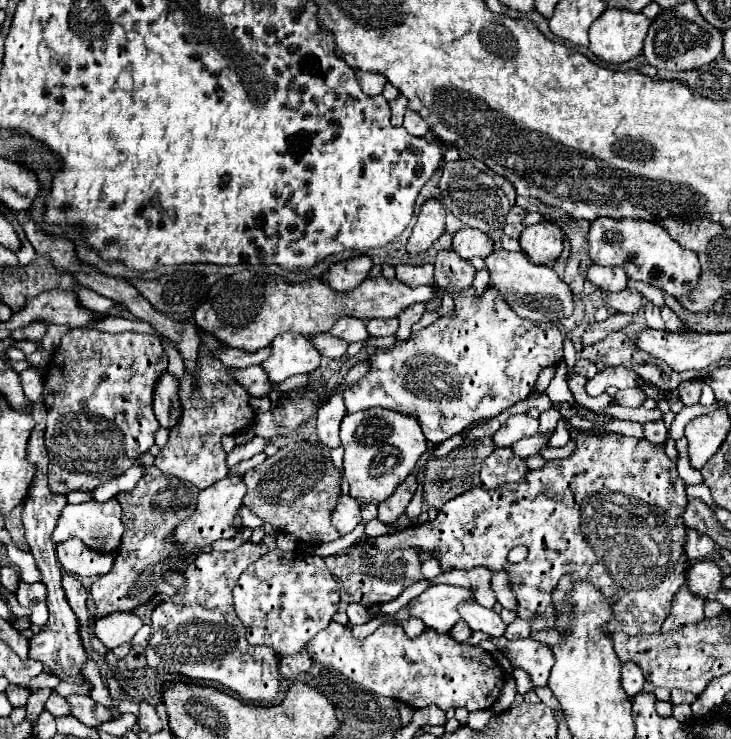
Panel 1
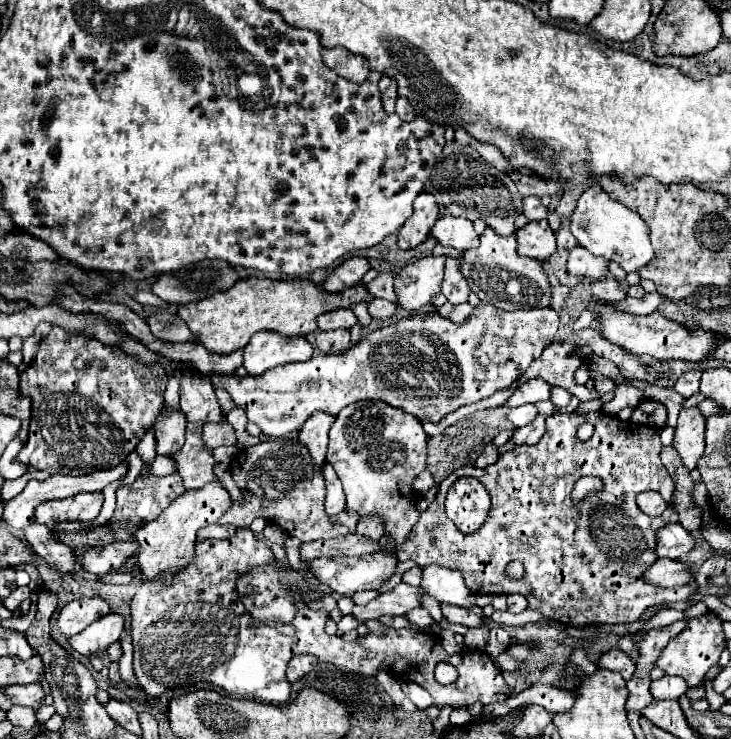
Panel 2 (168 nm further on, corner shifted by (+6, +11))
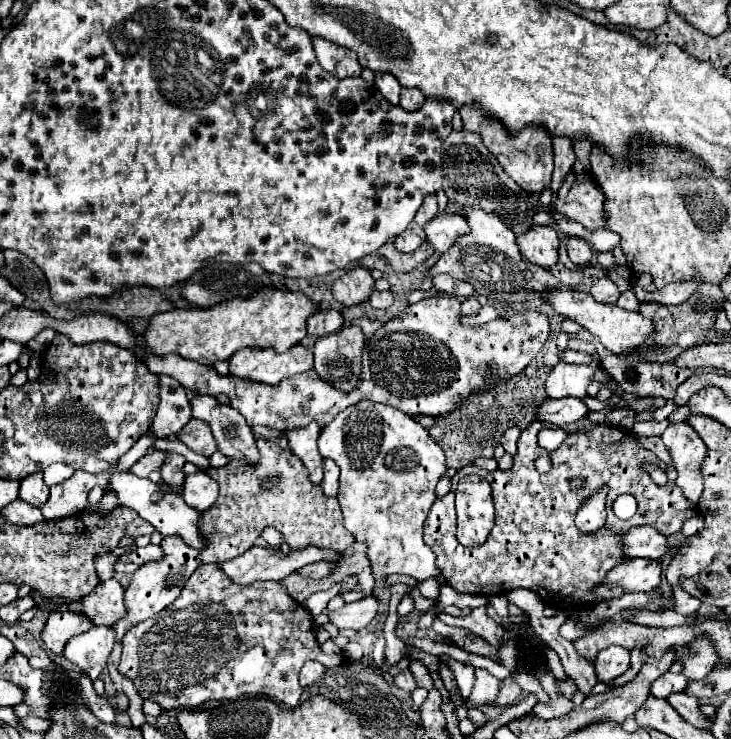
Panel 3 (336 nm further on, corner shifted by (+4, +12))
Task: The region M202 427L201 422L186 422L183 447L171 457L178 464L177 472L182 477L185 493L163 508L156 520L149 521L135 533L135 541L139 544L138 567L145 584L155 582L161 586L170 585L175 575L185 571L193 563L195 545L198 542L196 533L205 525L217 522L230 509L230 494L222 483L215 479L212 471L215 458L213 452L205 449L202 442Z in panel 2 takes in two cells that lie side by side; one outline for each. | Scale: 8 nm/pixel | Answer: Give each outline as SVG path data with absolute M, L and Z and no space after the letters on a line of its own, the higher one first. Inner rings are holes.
M186 422L183 447L171 457L178 464L177 472L182 477L185 491L201 489L216 480L212 471L215 458L213 452L205 449L202 442L202 427L201 422Z
M219 480L211 481L201 489L185 491L183 495L173 500L160 513L156 520L149 521L135 533L138 541L138 567L145 584L158 583L161 586L170 585L174 576L185 571L195 559L197 534L205 525L214 524L230 509L229 492Z

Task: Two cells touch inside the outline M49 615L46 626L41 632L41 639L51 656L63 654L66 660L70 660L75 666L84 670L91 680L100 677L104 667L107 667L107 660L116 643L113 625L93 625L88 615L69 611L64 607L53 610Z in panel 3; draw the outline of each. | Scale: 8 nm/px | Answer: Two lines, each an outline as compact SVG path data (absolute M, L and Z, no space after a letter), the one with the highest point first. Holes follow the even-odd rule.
M64 607L50 612L41 639L51 656L63 654L63 649L72 637L83 634L92 628L90 617L83 613L69 611Z
M93 625L87 632L68 640L63 656L84 670L88 678L96 680L107 667L114 643L116 637L113 625Z

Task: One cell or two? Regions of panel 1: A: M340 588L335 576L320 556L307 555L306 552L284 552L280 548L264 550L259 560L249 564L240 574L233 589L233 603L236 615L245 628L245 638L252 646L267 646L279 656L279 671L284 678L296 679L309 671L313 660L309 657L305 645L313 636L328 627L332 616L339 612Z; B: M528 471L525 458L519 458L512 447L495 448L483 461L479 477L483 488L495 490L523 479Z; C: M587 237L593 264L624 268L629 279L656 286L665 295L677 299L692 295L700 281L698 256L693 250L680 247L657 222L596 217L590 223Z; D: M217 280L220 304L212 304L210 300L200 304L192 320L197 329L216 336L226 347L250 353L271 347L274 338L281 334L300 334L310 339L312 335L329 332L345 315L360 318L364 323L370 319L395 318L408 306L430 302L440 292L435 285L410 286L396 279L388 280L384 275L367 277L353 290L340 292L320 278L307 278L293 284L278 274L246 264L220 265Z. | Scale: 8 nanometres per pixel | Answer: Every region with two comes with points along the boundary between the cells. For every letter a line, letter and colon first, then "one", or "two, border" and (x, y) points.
A: one
B: one
C: one
D: one

